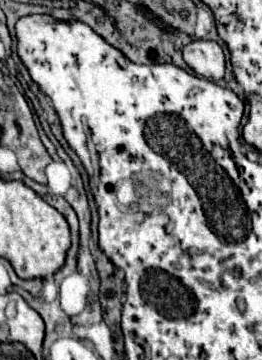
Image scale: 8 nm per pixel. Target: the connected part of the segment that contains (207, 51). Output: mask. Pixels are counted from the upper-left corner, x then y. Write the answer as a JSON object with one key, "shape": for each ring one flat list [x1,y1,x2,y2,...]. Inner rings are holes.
{"shape":[[192,41,182,49,184,61,202,77,220,81,224,77,226,59,216,41]]}

